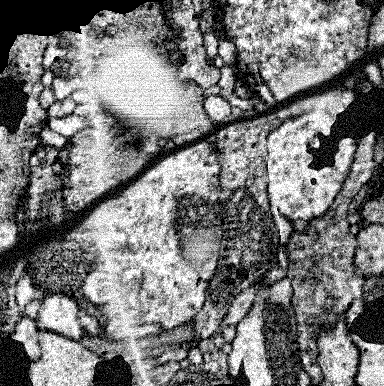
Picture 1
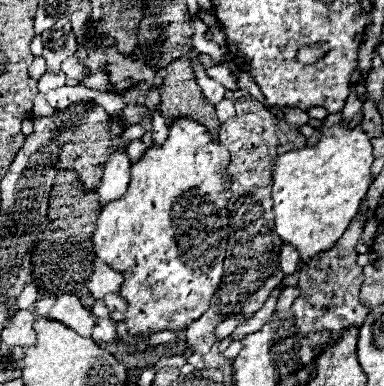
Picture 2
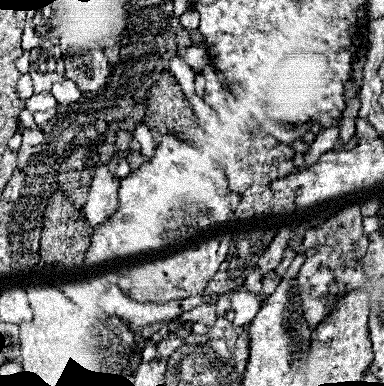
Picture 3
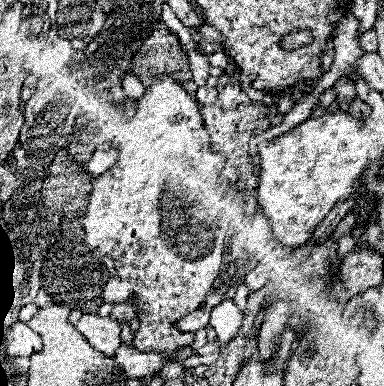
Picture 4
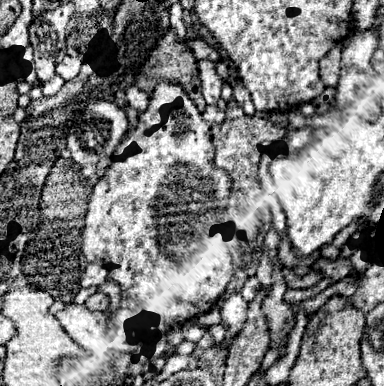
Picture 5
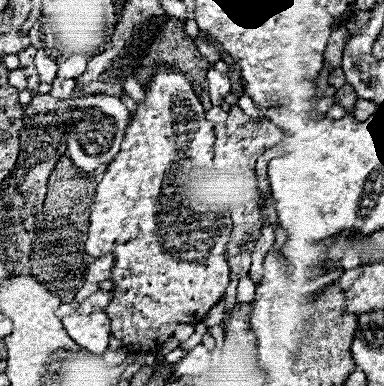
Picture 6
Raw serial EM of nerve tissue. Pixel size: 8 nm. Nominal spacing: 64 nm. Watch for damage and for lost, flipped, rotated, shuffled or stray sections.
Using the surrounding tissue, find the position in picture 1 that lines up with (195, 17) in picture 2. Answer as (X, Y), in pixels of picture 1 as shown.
(203, 36)

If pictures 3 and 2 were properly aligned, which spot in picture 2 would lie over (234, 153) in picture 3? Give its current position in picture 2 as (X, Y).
(237, 133)

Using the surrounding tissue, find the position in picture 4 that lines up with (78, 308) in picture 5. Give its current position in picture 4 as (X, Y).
(98, 318)

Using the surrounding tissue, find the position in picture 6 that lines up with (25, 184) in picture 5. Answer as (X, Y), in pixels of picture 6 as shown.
(30, 186)

